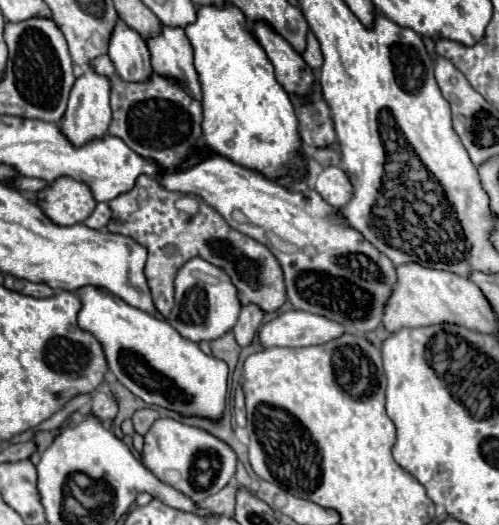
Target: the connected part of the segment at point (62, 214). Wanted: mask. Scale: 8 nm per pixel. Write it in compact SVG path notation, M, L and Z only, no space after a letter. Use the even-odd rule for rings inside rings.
M58 178L48 184L48 190L38 192L40 208L60 226L74 226L84 222L96 208L96 200L84 182L72 178Z

